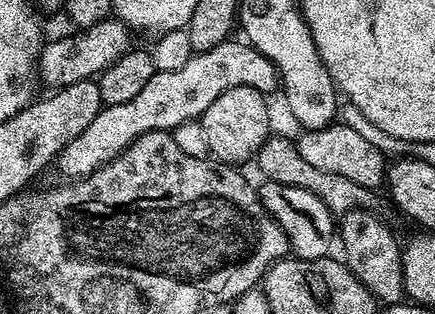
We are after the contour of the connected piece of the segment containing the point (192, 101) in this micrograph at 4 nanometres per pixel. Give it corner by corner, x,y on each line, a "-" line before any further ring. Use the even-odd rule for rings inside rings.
242,39
225,41
220,43
220,47
212,47
212,51
195,53
188,63
184,63
184,67
176,67
176,71
156,71
136,99
103,107
83,133
76,135
68,147
61,149
56,166
66,176
63,178
88,177
101,165
120,156
140,135
152,131
165,133
180,127
180,123
199,120
202,113
232,87
252,87
264,95
270,95
279,85
278,68
263,53

